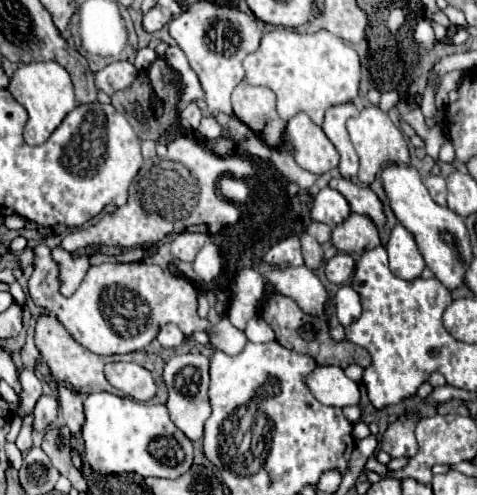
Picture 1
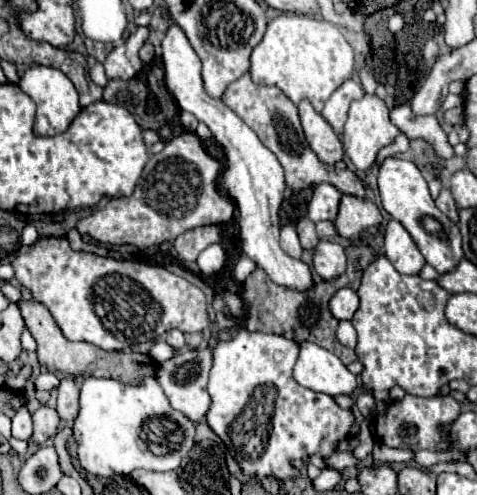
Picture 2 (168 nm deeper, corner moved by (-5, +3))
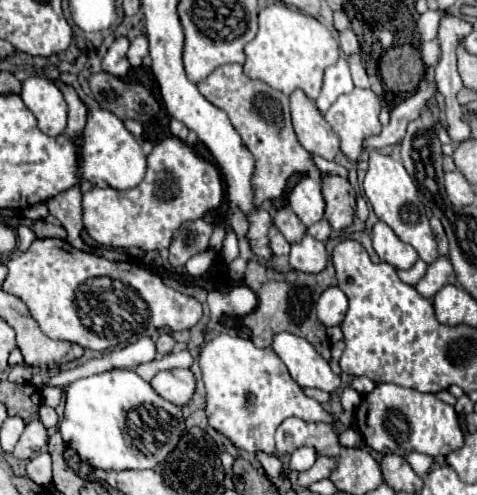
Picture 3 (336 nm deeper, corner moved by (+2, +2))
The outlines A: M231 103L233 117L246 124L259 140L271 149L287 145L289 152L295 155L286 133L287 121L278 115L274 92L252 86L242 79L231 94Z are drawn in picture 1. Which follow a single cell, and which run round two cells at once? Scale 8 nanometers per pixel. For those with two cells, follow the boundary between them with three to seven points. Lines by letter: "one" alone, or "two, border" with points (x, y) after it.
A: one

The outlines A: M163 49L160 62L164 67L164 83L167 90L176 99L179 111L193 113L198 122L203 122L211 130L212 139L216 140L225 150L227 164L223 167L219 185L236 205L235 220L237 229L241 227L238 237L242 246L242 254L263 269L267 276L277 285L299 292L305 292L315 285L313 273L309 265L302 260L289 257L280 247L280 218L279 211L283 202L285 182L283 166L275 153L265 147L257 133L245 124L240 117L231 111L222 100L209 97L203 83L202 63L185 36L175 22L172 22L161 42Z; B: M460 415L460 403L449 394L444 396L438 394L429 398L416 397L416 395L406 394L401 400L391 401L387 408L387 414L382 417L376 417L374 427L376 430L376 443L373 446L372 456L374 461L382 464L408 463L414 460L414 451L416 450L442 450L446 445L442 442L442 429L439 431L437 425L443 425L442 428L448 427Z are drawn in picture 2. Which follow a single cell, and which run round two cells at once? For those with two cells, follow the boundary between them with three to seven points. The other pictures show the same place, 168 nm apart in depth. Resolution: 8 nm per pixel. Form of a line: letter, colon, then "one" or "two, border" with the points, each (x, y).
A: one
B: two, border (377, 441), (392, 447), (410, 448), (413, 451)

